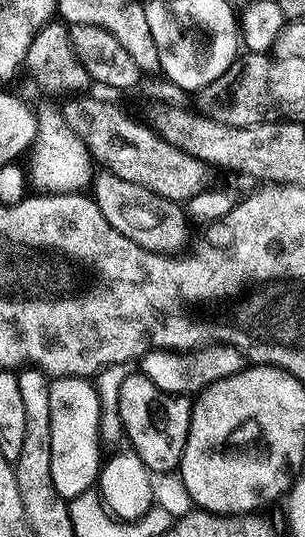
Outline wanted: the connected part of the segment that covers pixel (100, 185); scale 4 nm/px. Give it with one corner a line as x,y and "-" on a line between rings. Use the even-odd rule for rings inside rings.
107,170
101,171
90,185
90,195
108,222
119,232
152,252
177,253
188,238
189,217
175,200
162,198
141,184
130,182

